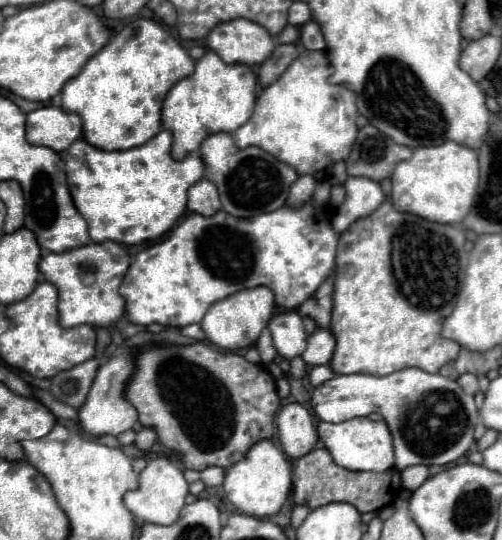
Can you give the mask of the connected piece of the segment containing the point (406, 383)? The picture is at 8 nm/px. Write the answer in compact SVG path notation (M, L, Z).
M402 369L386 377L364 373L336 375L314 389L312 409L320 421L328 423L366 417L370 413L382 415L394 439L394 467L398 471L410 465L454 463L474 445L472 433L478 423L472 395L464 393L454 379L422 369Z

